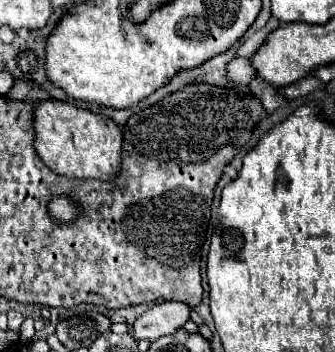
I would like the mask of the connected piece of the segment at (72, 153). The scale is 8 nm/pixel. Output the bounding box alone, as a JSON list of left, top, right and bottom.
[35,101,123,181]

